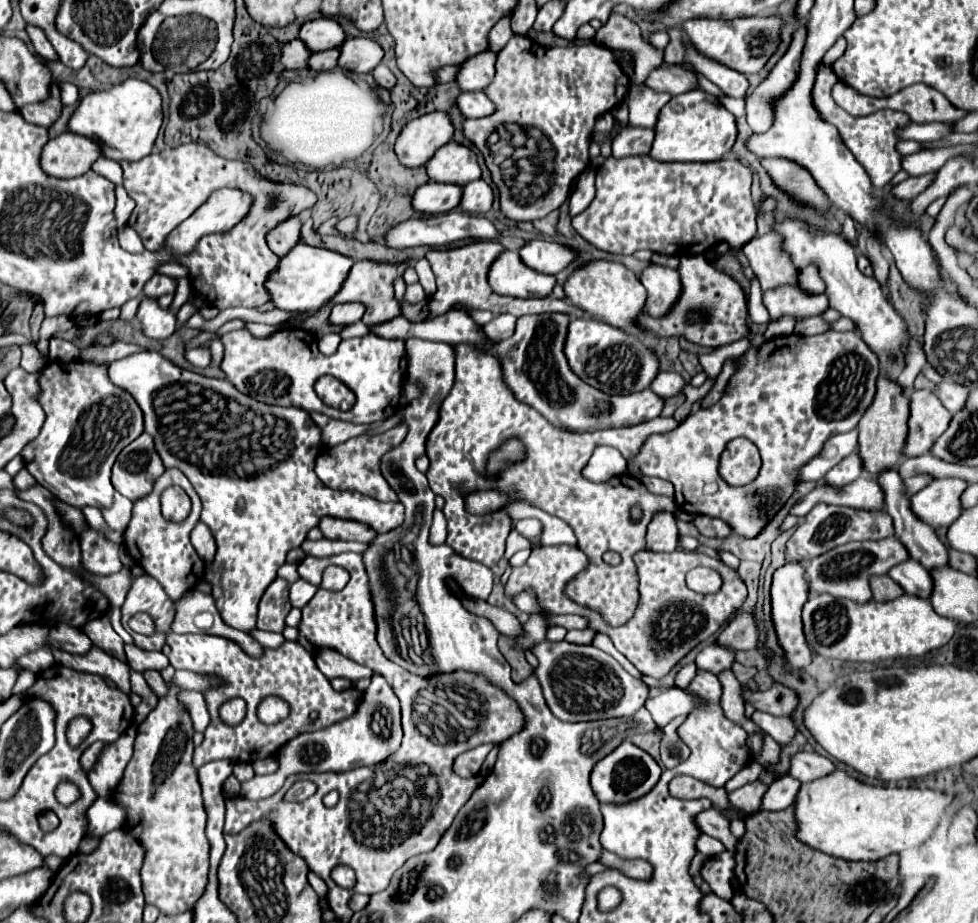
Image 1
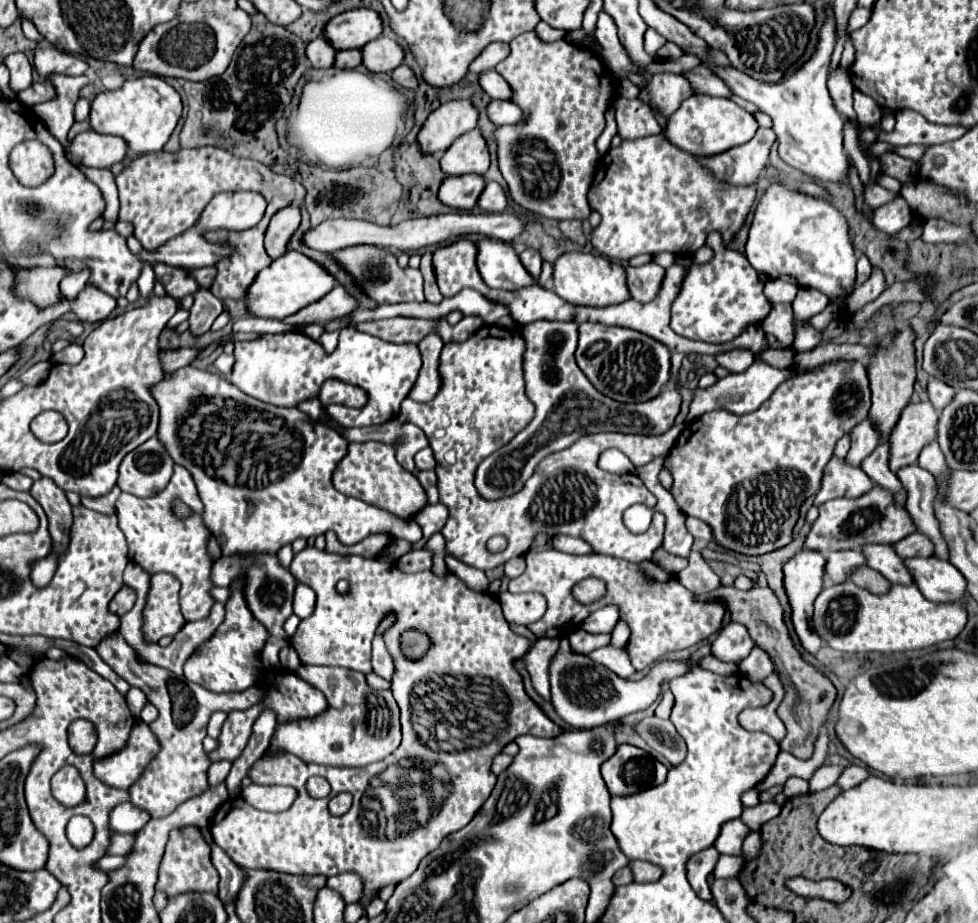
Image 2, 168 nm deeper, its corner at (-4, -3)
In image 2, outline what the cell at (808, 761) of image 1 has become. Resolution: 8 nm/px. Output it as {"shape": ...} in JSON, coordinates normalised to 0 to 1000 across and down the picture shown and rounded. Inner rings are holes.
{"shape":[[[867,830],[867,832],[861,836],[861,841],[857,843],[855,849],[857,849],[861,856],[869,856],[869,854],[881,849],[881,845],[885,845],[885,843],[890,843],[890,836],[888,836],[885,832],[881,832],[881,830]]]}

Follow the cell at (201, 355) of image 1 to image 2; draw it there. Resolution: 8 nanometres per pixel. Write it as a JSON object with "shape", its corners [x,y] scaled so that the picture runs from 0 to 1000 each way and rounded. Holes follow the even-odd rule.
{"shape":[[[228,382],[223,387],[223,390],[219,392],[219,397],[221,397],[221,399],[225,401],[226,405],[233,411],[237,403],[239,392],[239,385],[232,385]]]}

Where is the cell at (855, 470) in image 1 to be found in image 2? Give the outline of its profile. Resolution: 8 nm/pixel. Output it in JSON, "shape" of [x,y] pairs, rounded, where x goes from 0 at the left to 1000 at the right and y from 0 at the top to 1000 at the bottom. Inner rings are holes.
{"shape":[[[885,453],[871,464],[869,472],[871,472],[871,485],[865,494],[865,498],[873,505],[879,505],[881,498],[898,483],[902,468],[896,464],[896,459],[890,453]]]}

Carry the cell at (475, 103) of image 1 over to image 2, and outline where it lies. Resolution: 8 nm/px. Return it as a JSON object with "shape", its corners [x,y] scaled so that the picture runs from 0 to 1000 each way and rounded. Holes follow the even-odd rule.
{"shape":[[[503,108],[499,113],[499,126],[505,134],[513,137],[513,134],[530,134],[536,128],[534,117],[530,117],[526,111],[517,111],[517,108]]]}

